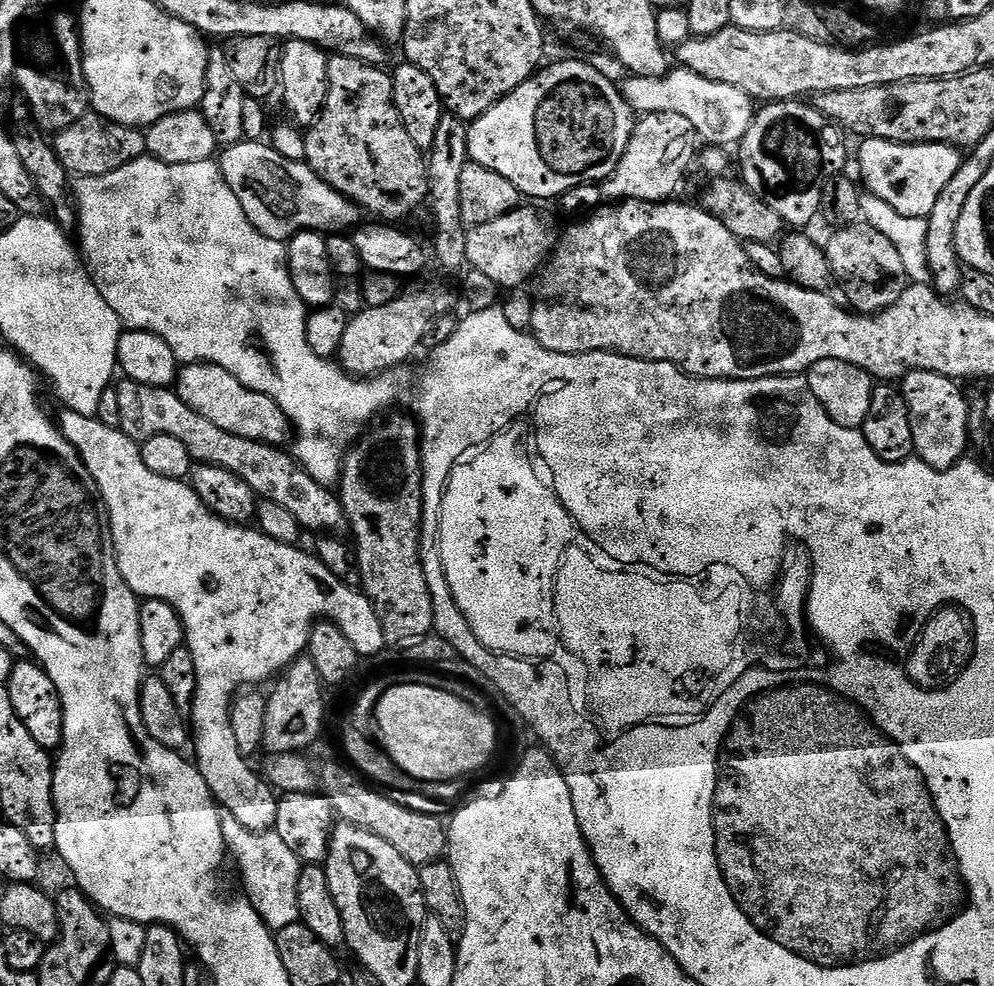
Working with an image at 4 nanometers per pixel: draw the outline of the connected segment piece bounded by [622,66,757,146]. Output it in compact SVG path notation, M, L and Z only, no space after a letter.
M683 66L673 67L665 76L632 76L625 84L622 84L622 91L628 100L628 105L637 114L680 114L696 128L696 135L708 146L739 145L746 130L750 130L757 114L752 97L747 96L742 90L738 90L738 86L710 82L710 78L702 78Z

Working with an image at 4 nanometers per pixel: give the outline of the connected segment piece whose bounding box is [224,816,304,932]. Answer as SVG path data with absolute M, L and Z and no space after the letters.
M231 816L226 826L224 844L227 853L231 859L233 856L240 870L245 888L243 891L258 910L264 924L277 932L299 923L298 890L302 887L300 878L304 868L297 855L279 838L276 831L252 832L238 818Z

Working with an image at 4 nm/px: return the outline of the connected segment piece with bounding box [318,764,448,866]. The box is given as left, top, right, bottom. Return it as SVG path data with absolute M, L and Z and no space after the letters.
M324 764L318 768L319 787L343 823L356 824L359 828L378 834L378 838L390 842L390 846L394 846L394 850L398 850L402 858L417 866L432 864L445 855L448 847L445 821L440 821L428 812L415 812L412 808L403 808L398 801L383 796L388 794L365 783L355 771L345 768L340 764Z

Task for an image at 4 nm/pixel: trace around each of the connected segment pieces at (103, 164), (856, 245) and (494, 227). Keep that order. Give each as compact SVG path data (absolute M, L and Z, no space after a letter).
M89 114L68 129L55 133L54 147L64 169L73 177L110 174L127 164L135 164L147 153L147 138L138 128L113 124L104 116Z
M867 222L835 229L831 235L826 243L830 270L834 270L837 282L846 290L848 304L860 314L885 312L894 306L910 283L910 274L902 266L902 254L898 254L894 242Z
M522 204L510 214L496 218L492 222L471 225L466 238L467 265L487 275L502 290L523 287L525 281L528 278L530 280L547 263L560 237L560 225L558 226L555 218L548 211L540 208L543 207Z

